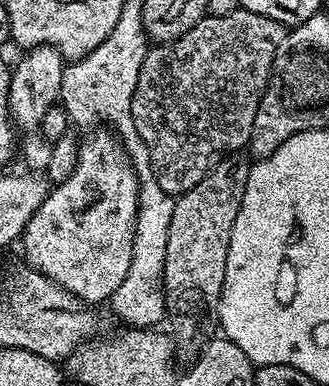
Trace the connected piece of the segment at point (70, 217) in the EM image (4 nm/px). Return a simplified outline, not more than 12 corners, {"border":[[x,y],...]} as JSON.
{"border":[[107,131],[22,237],[27,267],[82,302],[130,270],[140,183]]}

